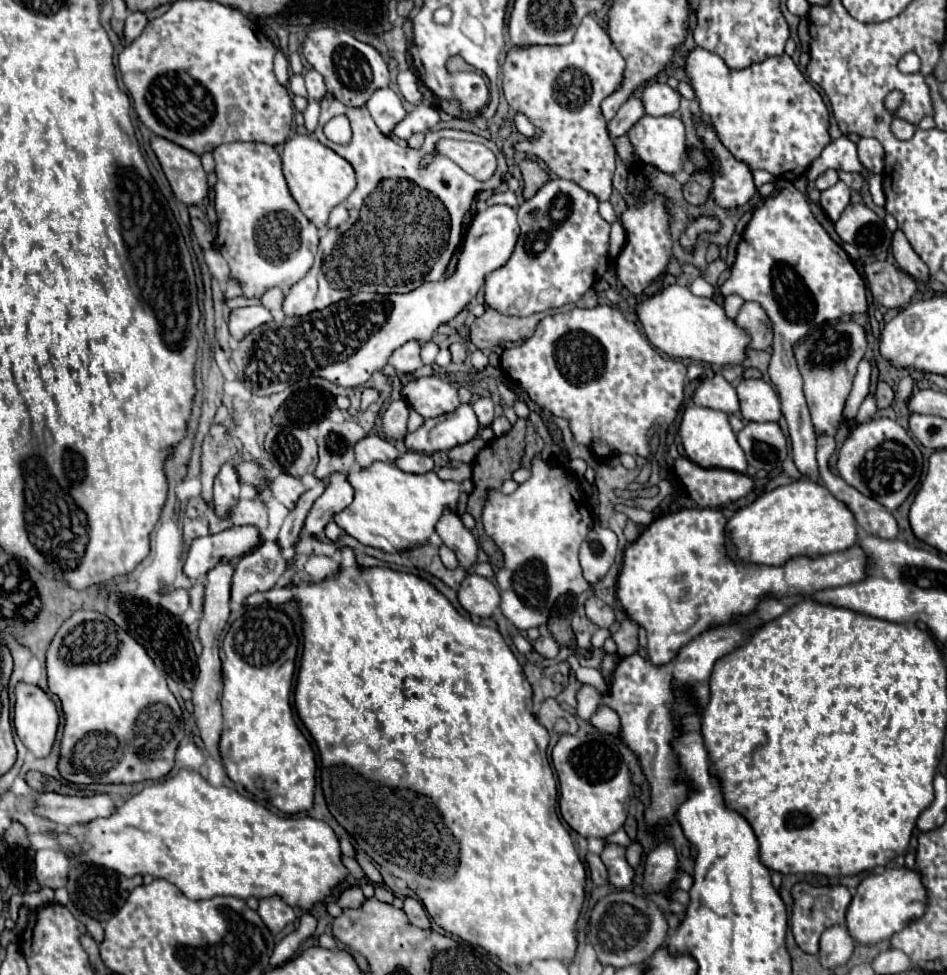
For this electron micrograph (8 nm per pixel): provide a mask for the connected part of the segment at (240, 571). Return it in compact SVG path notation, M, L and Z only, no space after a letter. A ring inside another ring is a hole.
M263 541L255 551L249 551L239 559L231 583L231 601L243 605L249 595L269 591L285 569L287 563L277 541Z

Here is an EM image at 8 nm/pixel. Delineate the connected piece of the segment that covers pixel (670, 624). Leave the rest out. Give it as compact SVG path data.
M681 509L677 513L669 513L655 519L639 535L639 539L625 549L623 567L617 579L617 597L623 603L627 615L631 615L639 625L647 629L647 651L649 659L655 665L669 663L675 657L675 651L679 651L679 647L683 647L695 635L711 629L713 625L729 623L737 615L747 615L755 611L757 603L765 595L811 595L819 589L841 587L863 579L863 567L867 567L867 559L863 559L863 551L859 551L859 545L841 553L823 555L819 559L795 557L781 567L733 563L725 555L725 523L727 519L717 509Z

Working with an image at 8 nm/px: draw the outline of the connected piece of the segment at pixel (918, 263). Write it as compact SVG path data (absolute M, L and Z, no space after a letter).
M897 231L893 235L893 245L891 245L891 251L893 251L893 257L897 261L897 265L907 273L911 275L915 281L919 283L929 283L929 267L921 261L921 257L913 251L913 247L909 245L909 241L905 239L903 231Z

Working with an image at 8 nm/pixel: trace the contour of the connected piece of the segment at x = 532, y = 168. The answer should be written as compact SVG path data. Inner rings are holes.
M523 159L521 161L521 173L523 173L523 181L525 181L525 187L523 187L523 197L525 199L531 199L547 181L549 181L549 175L545 173L545 169L541 169L541 165L533 159Z

